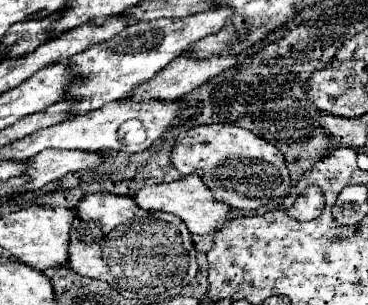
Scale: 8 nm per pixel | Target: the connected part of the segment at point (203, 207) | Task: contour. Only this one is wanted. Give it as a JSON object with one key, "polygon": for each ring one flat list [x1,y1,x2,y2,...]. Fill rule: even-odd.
{"polygon":[[192,172,192,174,182,176,168,184,144,186,134,194,134,202,144,210,162,210,162,212,176,214,178,218,184,220,184,224,188,226,188,230,192,234,210,234,214,230,218,230,230,212,230,208,226,204,214,200,212,192,208,192,204,182,200,180,200,172]]}

